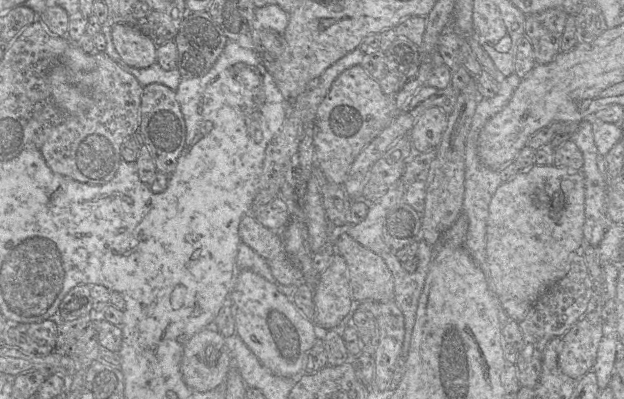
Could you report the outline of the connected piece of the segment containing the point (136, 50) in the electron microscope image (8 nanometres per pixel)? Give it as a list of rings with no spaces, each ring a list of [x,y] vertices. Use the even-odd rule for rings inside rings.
[[[119,23],[112,26],[112,39],[121,59],[134,68],[147,68],[157,62],[158,46],[132,25]]]

